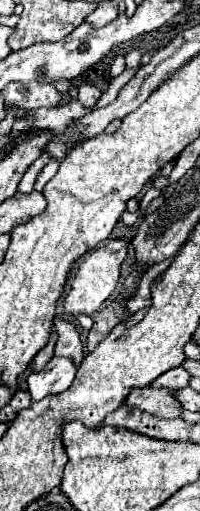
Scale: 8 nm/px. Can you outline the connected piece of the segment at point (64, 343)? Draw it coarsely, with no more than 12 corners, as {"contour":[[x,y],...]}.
{"contour":[[55,318],[55,356],[79,366],[85,358],[75,326]]}

